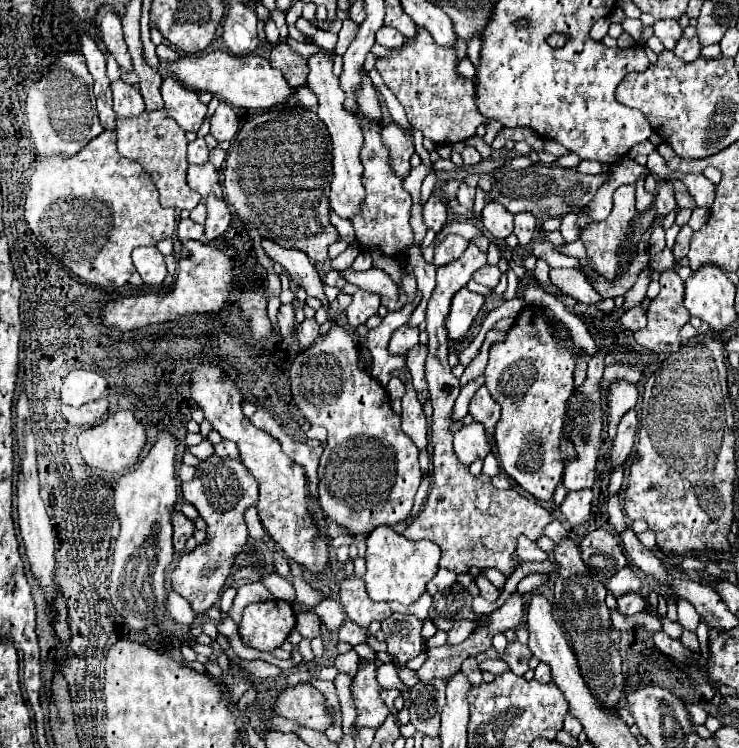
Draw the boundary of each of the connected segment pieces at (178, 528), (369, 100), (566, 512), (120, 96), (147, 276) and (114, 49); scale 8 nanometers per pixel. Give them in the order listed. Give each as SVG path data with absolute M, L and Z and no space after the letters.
M179 510L171 512L171 524L173 524L173 546L175 546L175 552L183 552L187 538L193 536L193 532L195 532L195 524L189 518L185 518L183 512L179 512Z
M363 72L363 82L361 88L357 90L357 104L359 110L373 122L379 122L381 118L381 108L379 108L379 100L377 100L377 90L373 88L369 76Z
M577 490L569 492L565 502L561 504L561 512L573 530L587 524L587 520L591 518L591 500L593 500L591 490Z
M123 80L111 82L111 90L113 90L113 102L115 102L117 116L131 118L145 110L145 102L143 102L141 94L133 86L125 84Z
M155 246L153 248L135 248L131 258L133 258L133 264L147 286L161 286L163 284L163 280L167 276L167 268L163 262L163 254Z
M103 12L101 16L101 40L105 44L105 50L115 56L117 64L125 72L133 72L133 62L127 50L127 44L123 40L123 30L121 30L121 20L115 12Z

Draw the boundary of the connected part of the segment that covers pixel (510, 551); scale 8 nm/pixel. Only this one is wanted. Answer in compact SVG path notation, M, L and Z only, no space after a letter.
M469 244L463 256L447 266L437 268L437 286L427 304L427 332L429 332L429 356L425 364L425 374L429 382L429 398L433 402L433 426L431 426L431 442L433 442L433 478L431 492L425 500L425 508L419 516L407 526L403 536L407 540L431 540L441 548L441 568L447 568L455 574L467 574L471 568L495 568L509 578L519 558L515 556L517 538L523 534L529 540L537 542L543 536L543 528L553 520L553 516L539 506L533 498L521 496L517 490L497 490L491 484L489 476L473 476L463 462L453 452L453 434L451 426L455 424L453 404L459 396L459 380L451 374L451 366L447 364L449 354L449 338L445 330L445 320L451 308L451 298L467 286L473 272L485 264L485 254Z

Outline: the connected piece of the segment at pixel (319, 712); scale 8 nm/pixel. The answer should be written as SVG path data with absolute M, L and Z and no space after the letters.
M311 684L289 686L275 702L275 712L301 726L325 732L331 726L331 716L325 712L325 696Z

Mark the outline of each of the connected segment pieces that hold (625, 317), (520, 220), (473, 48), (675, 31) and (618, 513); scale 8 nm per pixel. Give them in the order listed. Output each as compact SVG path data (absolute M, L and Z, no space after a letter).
M635 306L627 312L623 312L619 322L621 322L623 328L627 328L631 332L637 332L637 330L645 328L645 324L647 324L647 310L643 306Z
M523 212L523 214L515 216L515 232L513 234L519 238L521 248L525 248L533 240L535 230L537 230L537 220L533 214Z
M475 34L469 42L467 42L467 55L473 65L477 68L480 64L481 36Z
M659 20L653 26L653 34L663 42L665 50L673 50L683 36L683 28L675 20Z
M620 495L608 497L607 510L609 513L609 521L614 526L616 532L621 535L621 533L627 527L626 517L623 511L623 505L620 499Z

